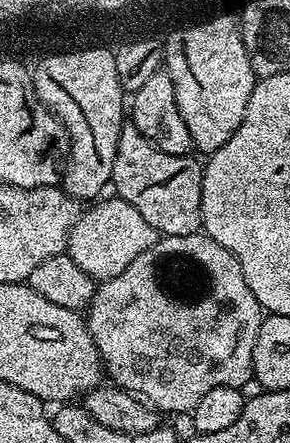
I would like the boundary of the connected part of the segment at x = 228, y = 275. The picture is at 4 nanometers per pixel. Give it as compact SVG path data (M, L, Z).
M206 233L197 235L186 235L177 237L176 235L164 235L158 239L141 257L129 261L129 267L123 273L112 279L104 279L98 284L95 298L92 299L89 310L86 312L85 320L88 330L99 355L102 359L102 370L106 378L114 386L124 387L126 391L131 391L140 399L151 404L156 411L166 413L166 411L185 411L191 413L201 397L208 393L214 386L233 386L240 389L246 388L246 383L252 382L253 376L253 345L257 343L257 333L261 329L265 318L262 305L253 297L249 285L245 285L245 273L241 273L241 265L237 265L237 257L225 249L225 245L217 245Z

